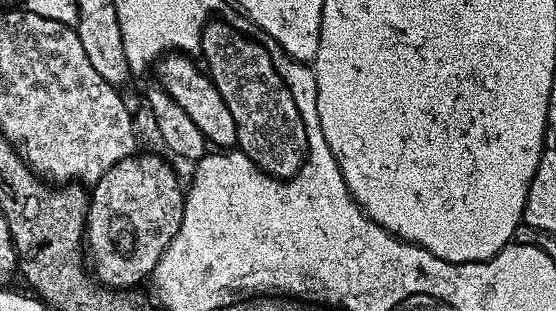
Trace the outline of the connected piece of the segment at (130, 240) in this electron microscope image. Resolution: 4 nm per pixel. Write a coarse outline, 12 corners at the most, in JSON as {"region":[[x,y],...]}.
{"region":[[156,155],[113,162],[84,211],[99,284],[135,288],[181,228]]}

